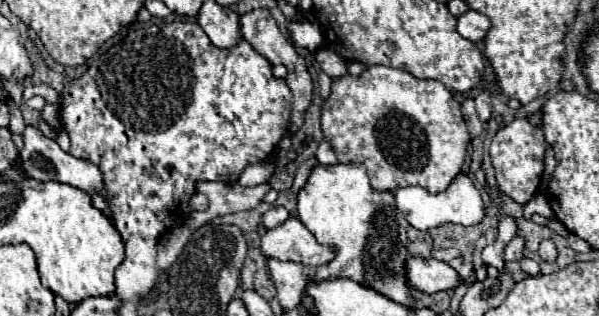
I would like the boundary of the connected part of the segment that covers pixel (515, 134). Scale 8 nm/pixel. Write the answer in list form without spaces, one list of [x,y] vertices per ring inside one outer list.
[[[529,116],[525,118],[515,118],[511,124],[507,124],[505,128],[501,128],[489,146],[489,156],[491,156],[491,164],[495,168],[495,178],[499,184],[499,190],[509,196],[511,200],[519,202],[519,204],[527,204],[539,188],[541,182],[541,172],[545,168],[545,154],[547,154],[547,140],[545,140],[545,132],[543,132],[543,124],[535,126]]]

